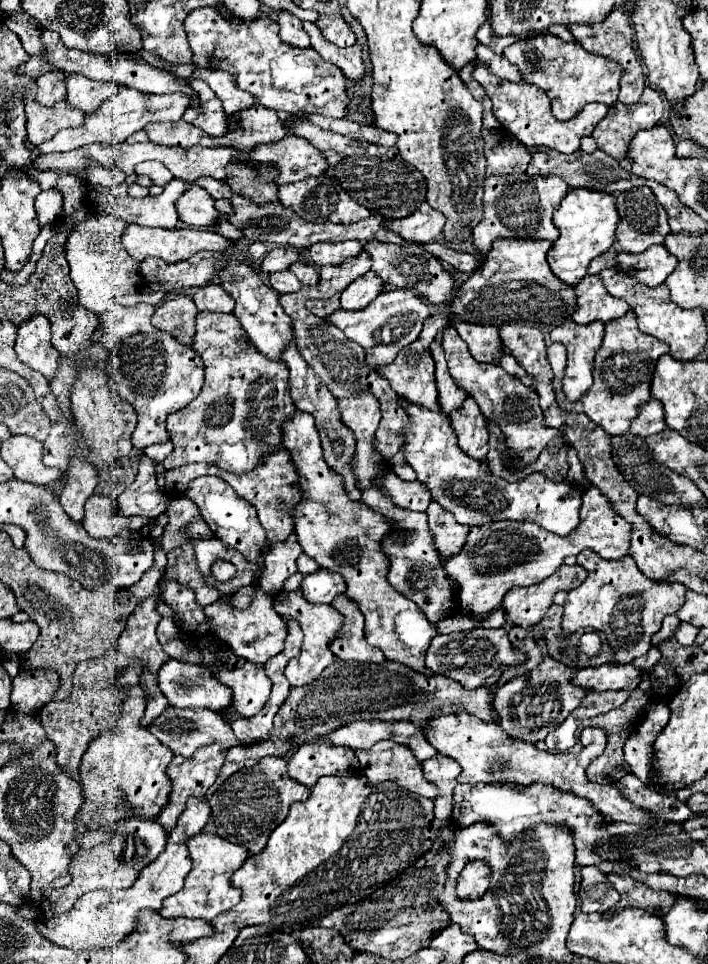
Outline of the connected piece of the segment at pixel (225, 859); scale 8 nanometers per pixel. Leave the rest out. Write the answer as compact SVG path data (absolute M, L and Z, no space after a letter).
M200 832L186 840L192 858L192 870L184 880L184 888L168 898L164 898L160 914L174 918L174 916L188 916L188 918L204 918L212 920L218 914L230 910L240 900L240 890L232 884L232 874L244 864L248 858L248 850L242 844L232 844L226 838L220 838L210 832Z

